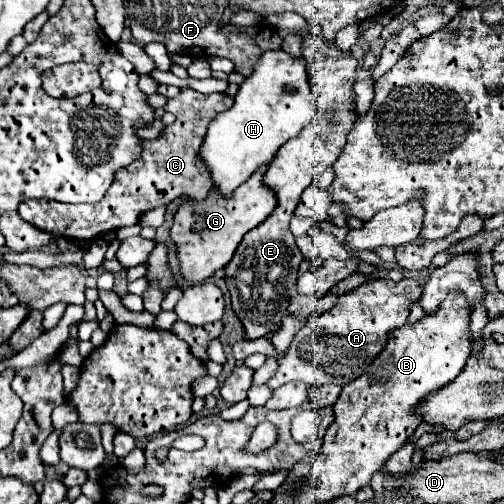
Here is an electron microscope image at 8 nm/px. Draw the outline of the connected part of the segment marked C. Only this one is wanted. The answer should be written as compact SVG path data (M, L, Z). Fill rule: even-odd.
M190 87L180 89L180 93L176 97L172 97L172 99L168 99L166 105L164 105L164 111L172 113L176 117L176 121L172 125L168 125L158 139L152 139L152 141L144 139L142 141L140 157L134 163L130 163L128 167L118 169L114 173L114 183L110 185L110 189L108 189L108 193L104 195L102 201L98 201L94 205L88 205L88 203L72 205L72 203L58 203L58 201L48 201L48 199L24 199L20 203L20 207L18 207L20 217L26 223L34 225L36 229L50 233L52 241L60 239L60 237L66 237L66 239L72 239L72 241L88 243L88 241L96 241L96 239L104 237L106 233L116 233L122 227L140 223L140 217L144 213L148 213L148 211L152 211L156 207L166 207L178 197L186 197L186 199L192 199L192 201L202 201L208 195L208 177L204 177L204 169L200 169L200 159L196 157L196 149L204 141L208 121L212 121L220 111L230 109L232 103L234 103L234 99L228 97L226 93L204 95L204 93L198 93L198 91L190 89Z

